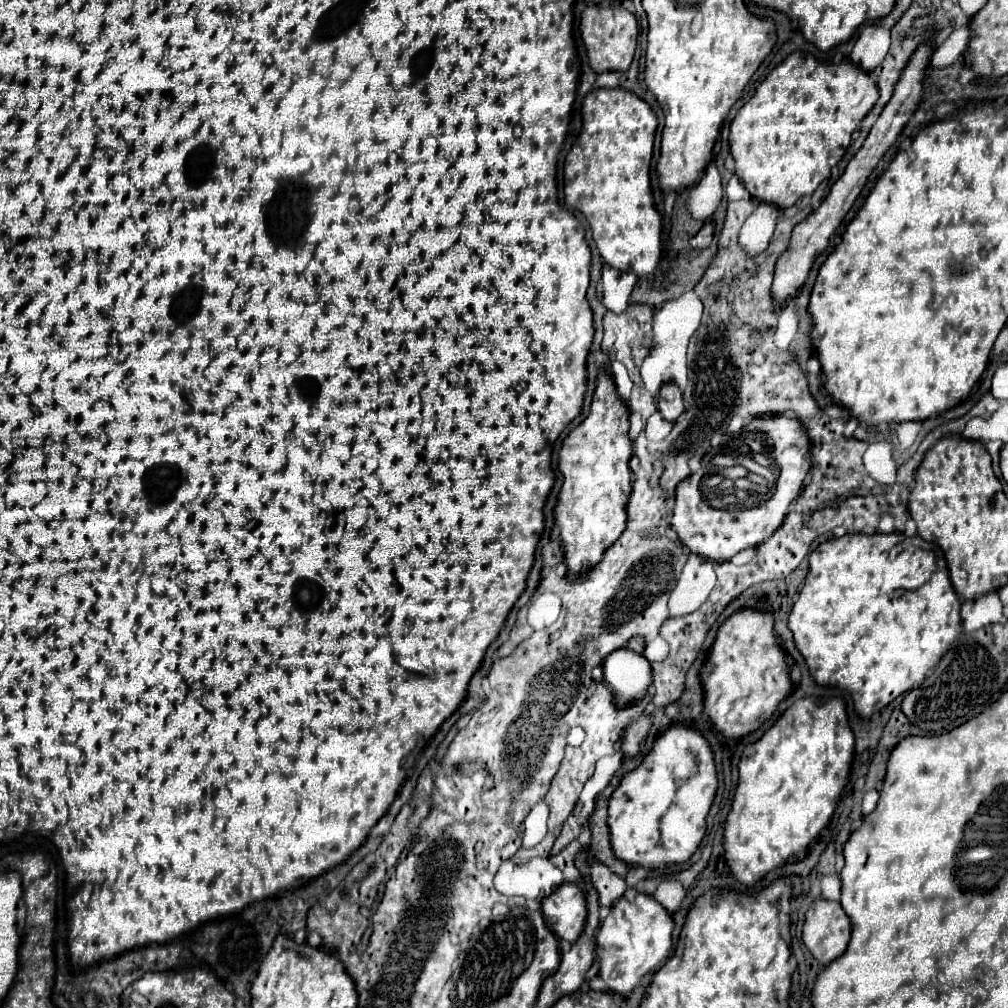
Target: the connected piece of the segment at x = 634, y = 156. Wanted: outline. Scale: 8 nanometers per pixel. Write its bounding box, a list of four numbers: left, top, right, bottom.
[564,87,662,277]

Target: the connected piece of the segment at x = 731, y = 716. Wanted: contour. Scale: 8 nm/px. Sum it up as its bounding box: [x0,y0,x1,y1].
[704,609,792,739]

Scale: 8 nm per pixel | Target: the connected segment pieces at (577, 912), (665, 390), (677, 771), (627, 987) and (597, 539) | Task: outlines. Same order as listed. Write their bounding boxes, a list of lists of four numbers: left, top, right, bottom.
[[542,883,586,943],[658,381,684,421],[608,725,718,869],[596,893,674,997],[556,369,632,575]]

